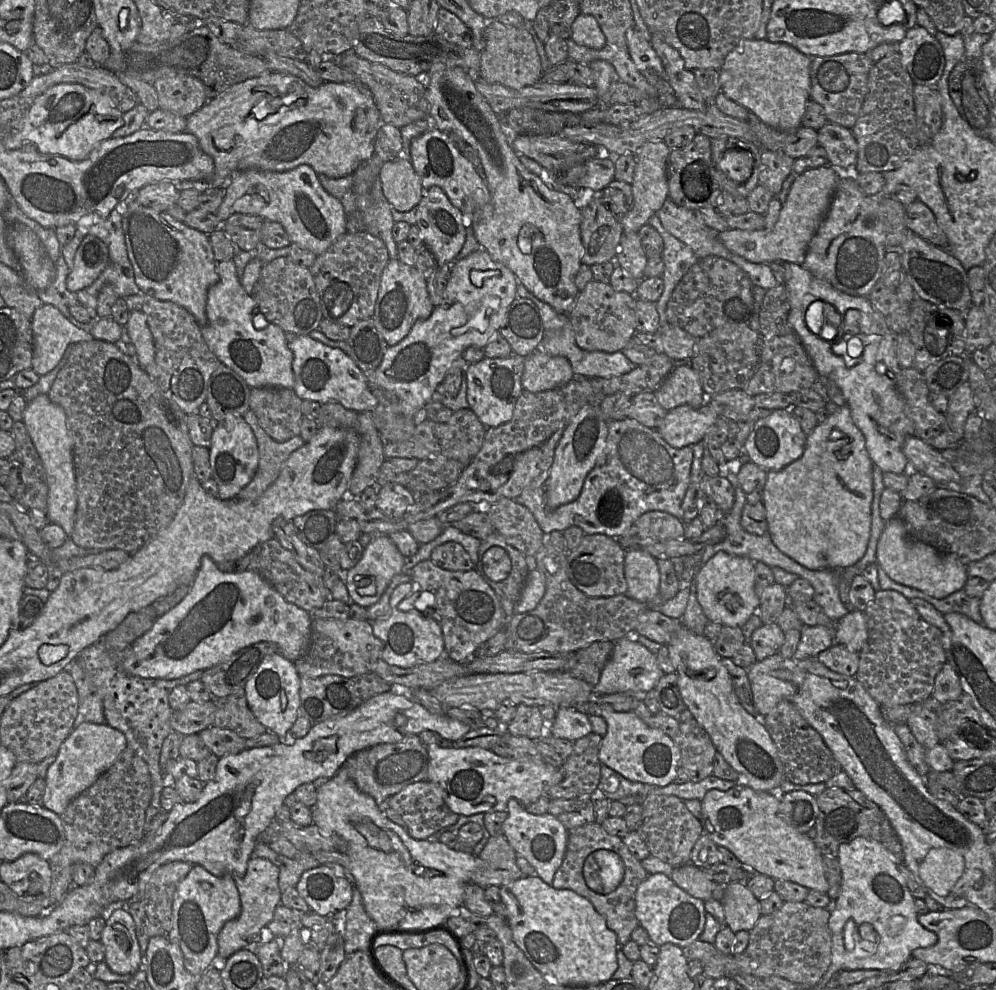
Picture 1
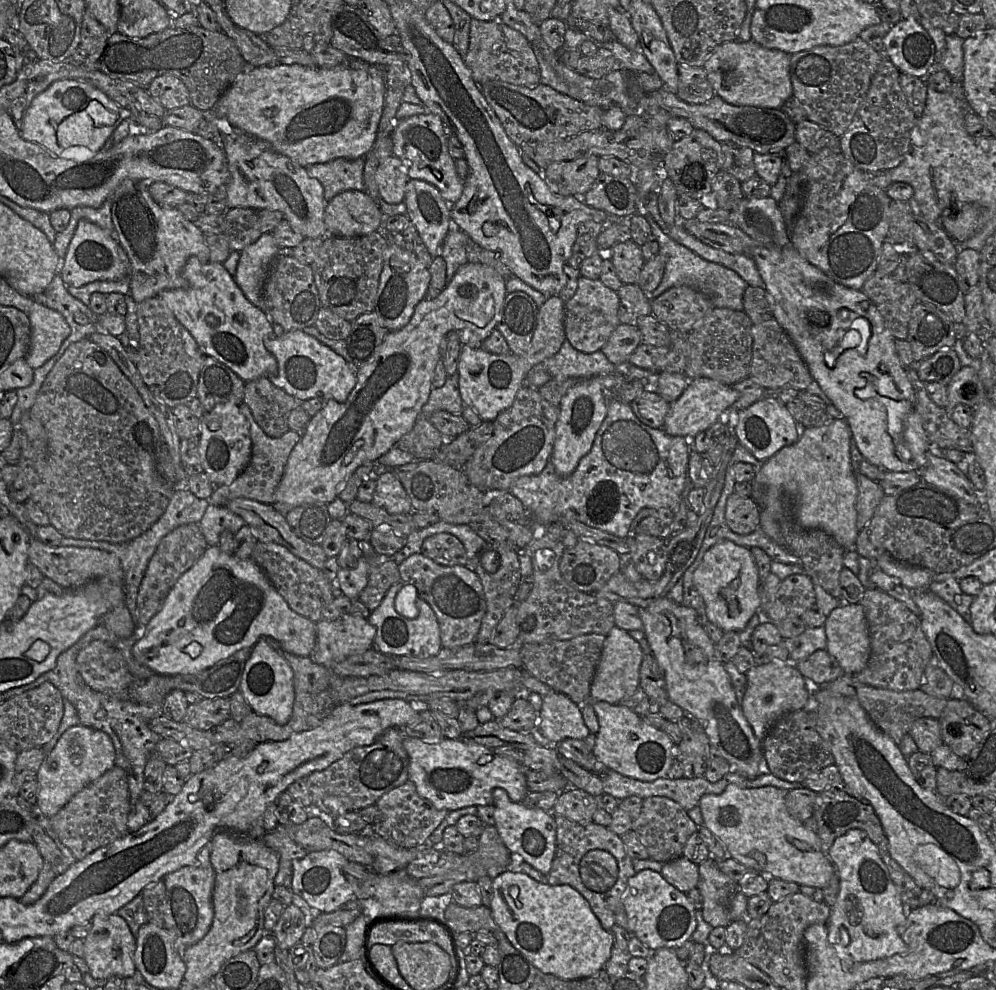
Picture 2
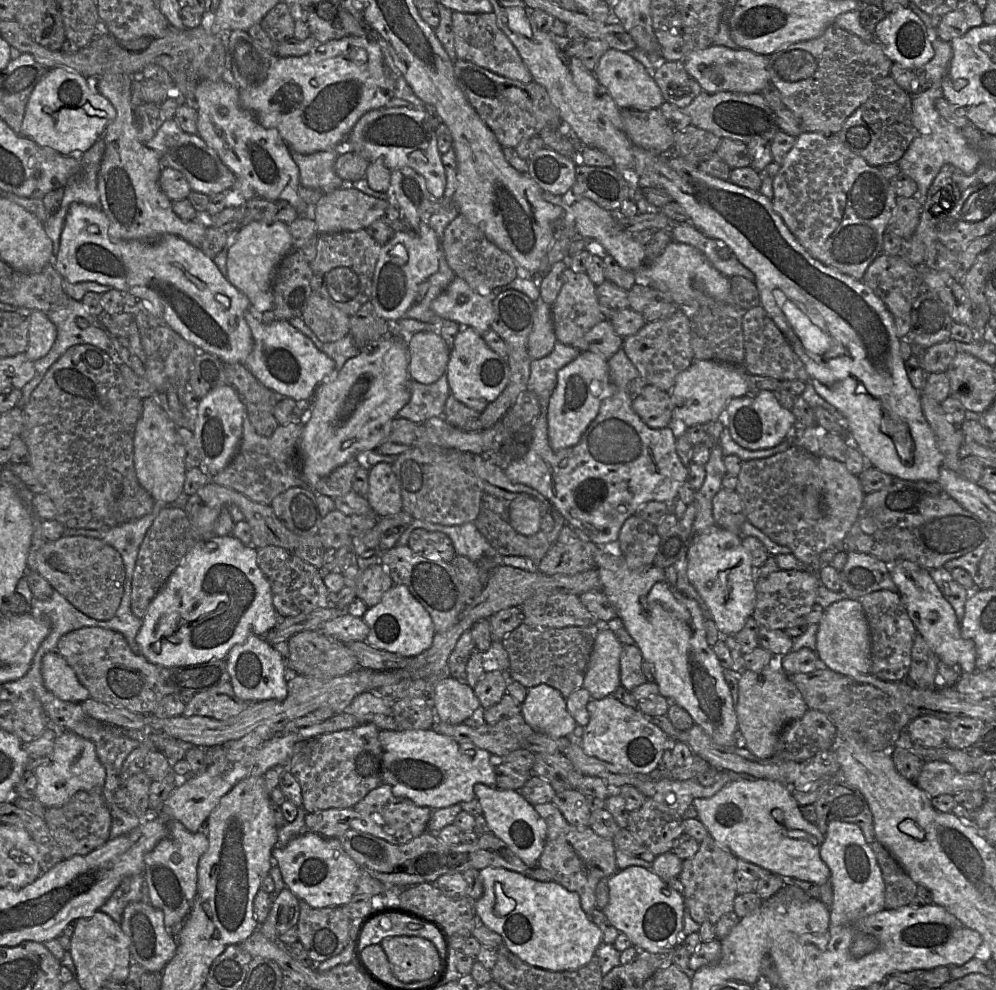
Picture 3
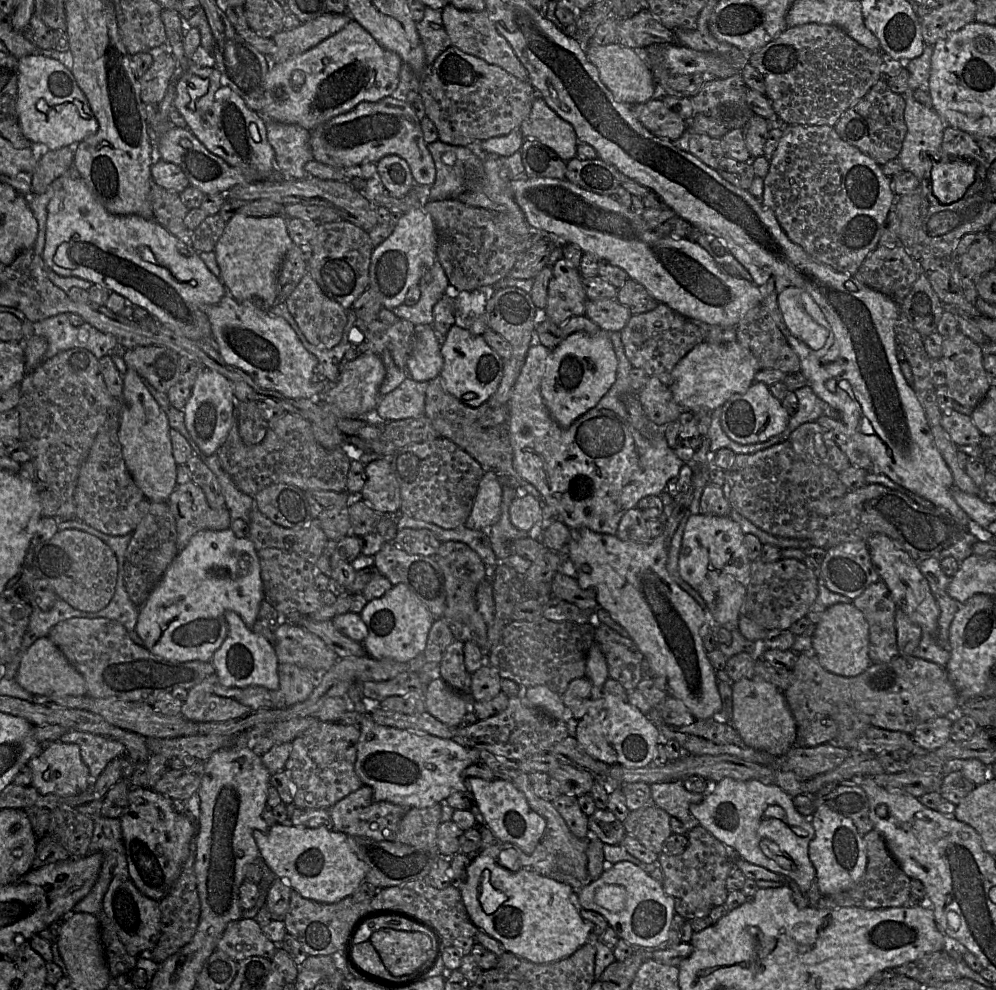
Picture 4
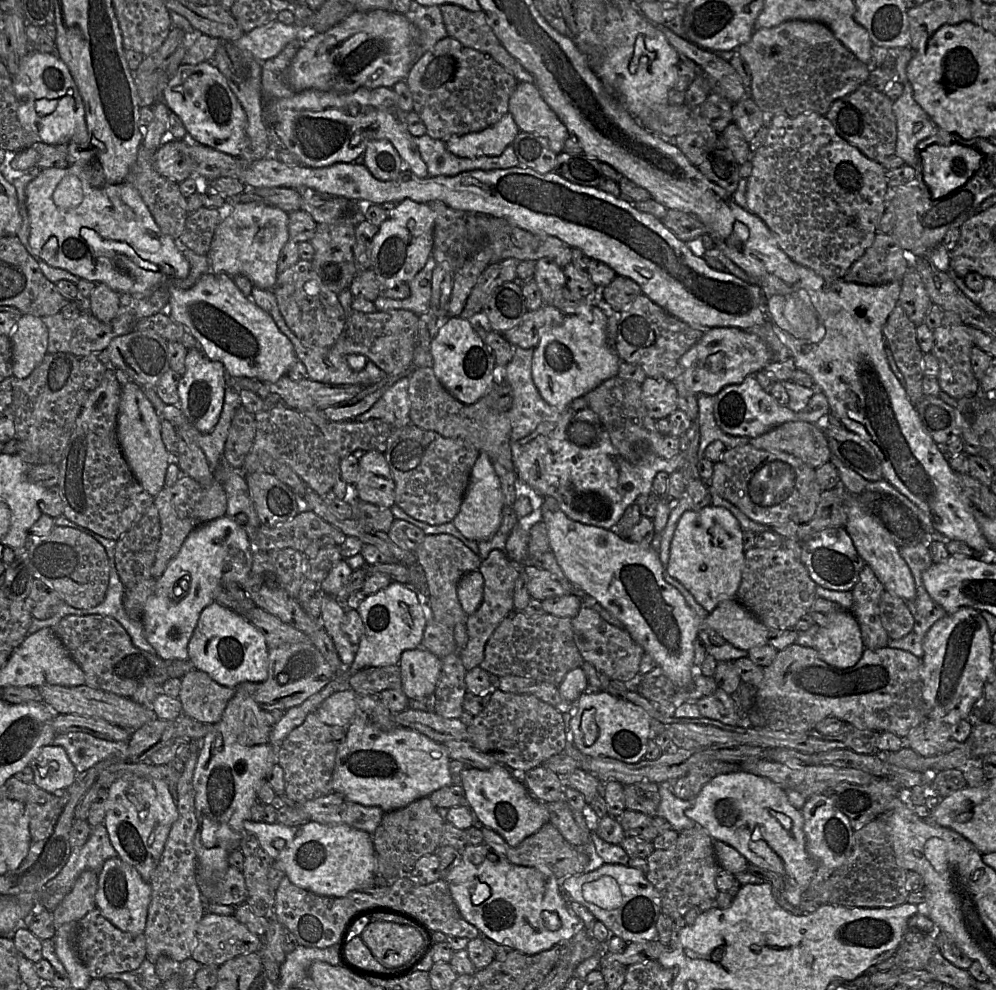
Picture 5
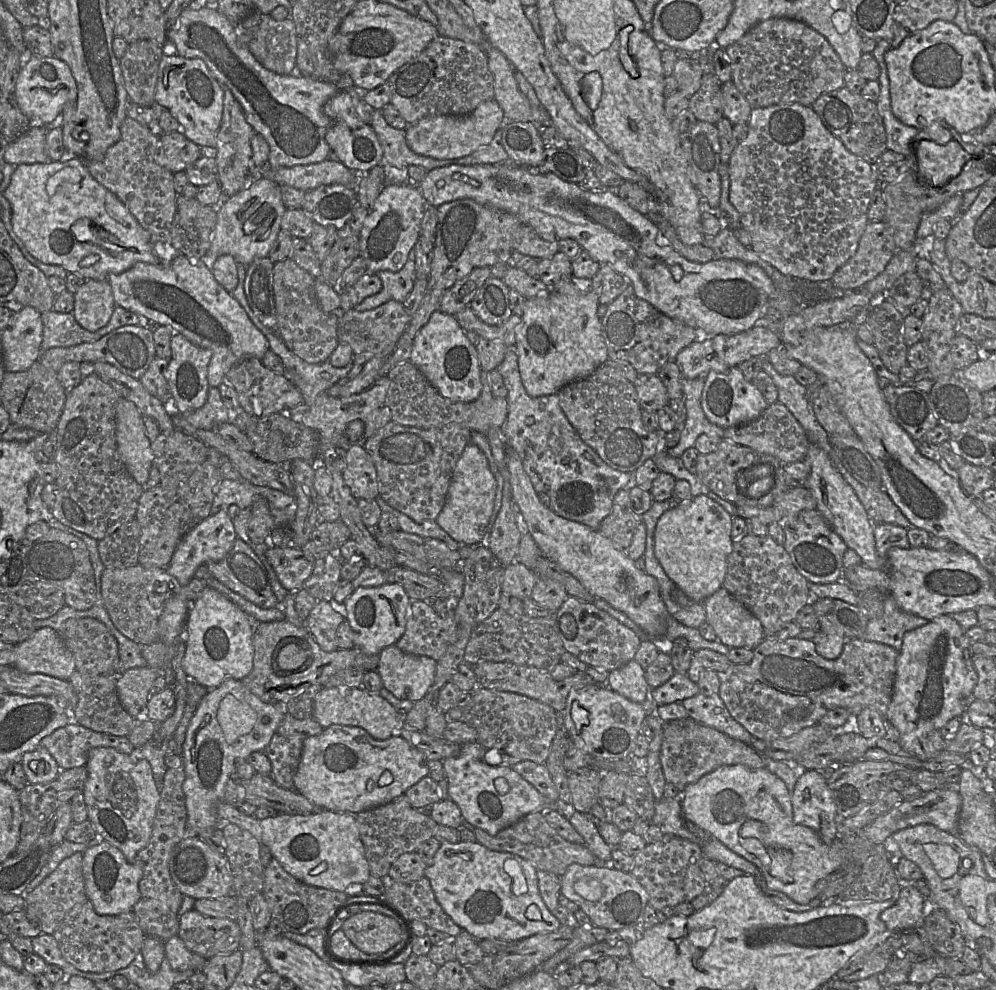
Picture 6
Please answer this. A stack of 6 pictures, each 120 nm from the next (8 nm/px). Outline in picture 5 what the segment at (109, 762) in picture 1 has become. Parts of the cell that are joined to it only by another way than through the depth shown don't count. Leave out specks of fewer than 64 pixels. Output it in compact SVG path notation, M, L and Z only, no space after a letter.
M47 745L28 765L33 771L33 783L50 793L60 793L73 784L77 771L64 748Z

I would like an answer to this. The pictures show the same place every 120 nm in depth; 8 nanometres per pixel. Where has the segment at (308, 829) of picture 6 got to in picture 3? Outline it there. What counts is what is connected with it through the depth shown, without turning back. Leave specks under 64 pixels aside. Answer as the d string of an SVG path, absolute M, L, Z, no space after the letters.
M307 831L291 839L286 846L274 848L272 857L277 861L286 888L313 908L342 907L357 893L362 869L345 852L338 838L325 838Z

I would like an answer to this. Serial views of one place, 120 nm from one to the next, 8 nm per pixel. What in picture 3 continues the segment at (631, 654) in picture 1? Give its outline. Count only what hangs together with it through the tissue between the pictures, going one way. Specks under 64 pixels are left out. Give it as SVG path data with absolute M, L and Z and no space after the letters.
M600 626L583 684L593 699L610 696L621 686L620 656L623 646L612 630Z

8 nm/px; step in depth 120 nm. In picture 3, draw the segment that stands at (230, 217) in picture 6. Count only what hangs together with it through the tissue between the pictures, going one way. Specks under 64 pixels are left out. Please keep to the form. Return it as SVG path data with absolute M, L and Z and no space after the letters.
M254 221L235 232L228 246L227 279L248 297L253 314L273 311L275 274L281 260L293 248L292 236L284 222Z

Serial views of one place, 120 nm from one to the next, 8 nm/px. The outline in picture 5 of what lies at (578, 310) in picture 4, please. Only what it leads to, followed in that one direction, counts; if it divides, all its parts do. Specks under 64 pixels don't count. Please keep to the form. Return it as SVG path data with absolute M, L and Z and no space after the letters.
M540 258L536 261L532 280L538 285L543 305L552 305L556 293L566 285L563 269L548 258Z

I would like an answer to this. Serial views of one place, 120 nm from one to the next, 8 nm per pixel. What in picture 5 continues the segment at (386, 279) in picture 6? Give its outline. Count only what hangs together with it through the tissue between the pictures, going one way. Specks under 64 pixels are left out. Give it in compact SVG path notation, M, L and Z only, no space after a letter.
M430 257L426 265L408 282L410 295L405 299L392 299L379 295L373 302L378 311L409 310L420 316L430 308L432 273L437 265Z

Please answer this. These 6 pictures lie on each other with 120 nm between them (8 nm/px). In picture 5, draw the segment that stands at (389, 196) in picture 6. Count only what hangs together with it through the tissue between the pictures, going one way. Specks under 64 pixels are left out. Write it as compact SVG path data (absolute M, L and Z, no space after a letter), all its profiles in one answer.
M404 199L392 204L387 218L379 226L370 247L370 269L378 280L381 291L410 280L424 268L433 250L434 213L429 204Z

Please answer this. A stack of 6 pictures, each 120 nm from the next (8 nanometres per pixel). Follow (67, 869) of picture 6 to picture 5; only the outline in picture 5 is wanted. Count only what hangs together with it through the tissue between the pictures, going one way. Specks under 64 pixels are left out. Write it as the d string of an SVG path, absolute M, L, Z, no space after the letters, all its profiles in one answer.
M86 870L75 881L70 892L52 912L56 929L65 923L78 923L96 907L97 873Z

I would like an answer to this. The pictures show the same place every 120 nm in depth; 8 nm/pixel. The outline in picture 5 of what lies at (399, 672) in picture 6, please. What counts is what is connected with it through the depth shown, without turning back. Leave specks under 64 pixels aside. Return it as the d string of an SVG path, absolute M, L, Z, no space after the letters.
M420 647L404 651L398 666L401 670L401 691L409 700L422 701L434 693L440 677L440 658Z

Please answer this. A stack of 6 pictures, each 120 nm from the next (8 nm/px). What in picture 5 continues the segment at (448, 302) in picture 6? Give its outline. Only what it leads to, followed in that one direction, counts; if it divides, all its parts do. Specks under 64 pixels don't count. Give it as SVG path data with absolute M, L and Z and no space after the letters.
M509 258L489 265L479 275L478 280L471 290L461 318L470 318L474 313L480 312L492 291L504 282L516 281L519 260Z

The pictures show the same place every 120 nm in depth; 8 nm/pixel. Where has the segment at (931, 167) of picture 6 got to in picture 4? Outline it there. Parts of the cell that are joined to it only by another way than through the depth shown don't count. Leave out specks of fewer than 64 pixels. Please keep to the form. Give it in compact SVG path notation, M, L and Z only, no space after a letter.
M939 159L931 168L932 193L940 203L955 202L965 195L976 177L976 163L972 159Z

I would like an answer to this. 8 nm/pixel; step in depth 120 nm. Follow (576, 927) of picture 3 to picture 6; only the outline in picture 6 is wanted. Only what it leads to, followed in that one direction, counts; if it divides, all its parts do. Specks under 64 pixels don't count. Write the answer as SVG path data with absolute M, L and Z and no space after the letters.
M443 842L435 854L433 864L426 868L425 877L429 879L443 910L462 930L477 940L518 941L538 933L556 931L562 925L540 895L537 868L516 854L493 851L478 842Z

